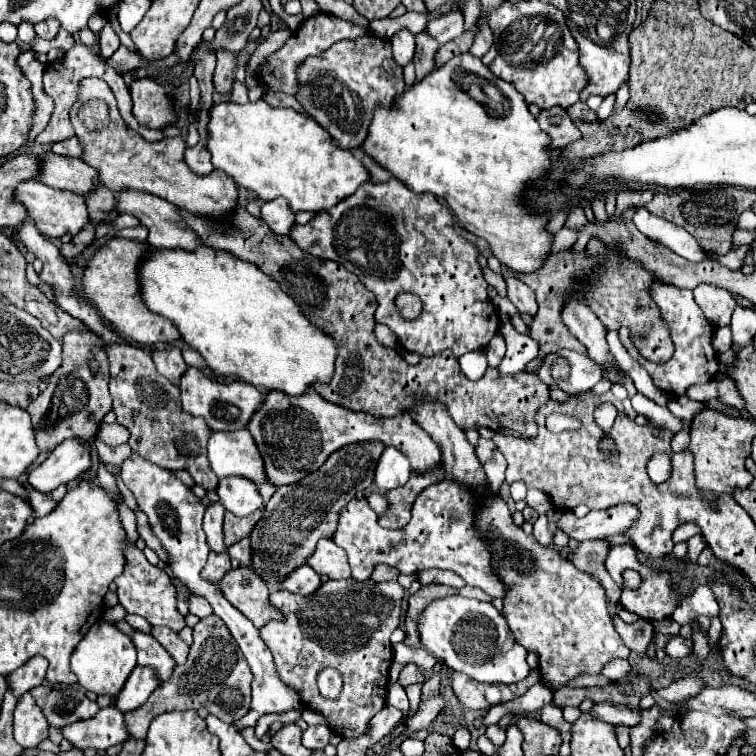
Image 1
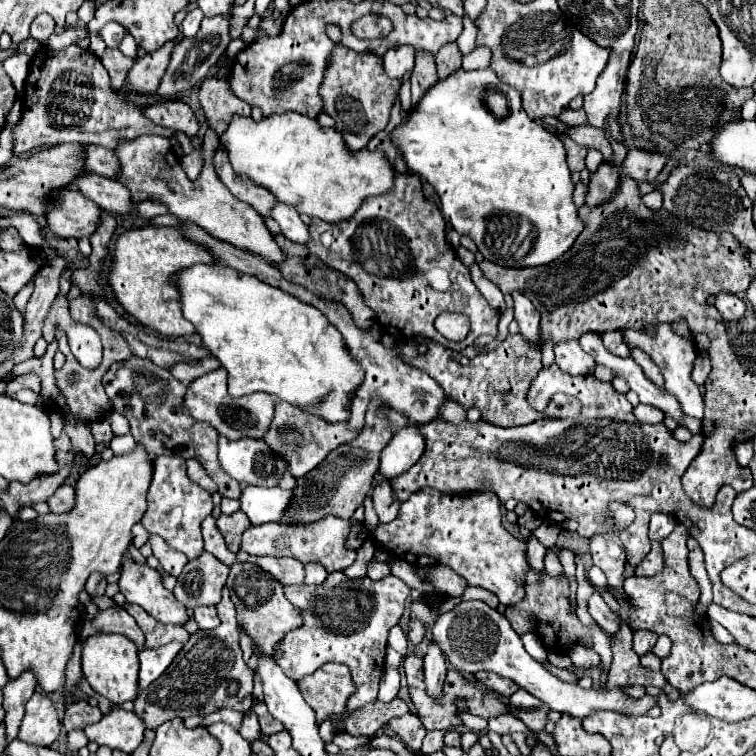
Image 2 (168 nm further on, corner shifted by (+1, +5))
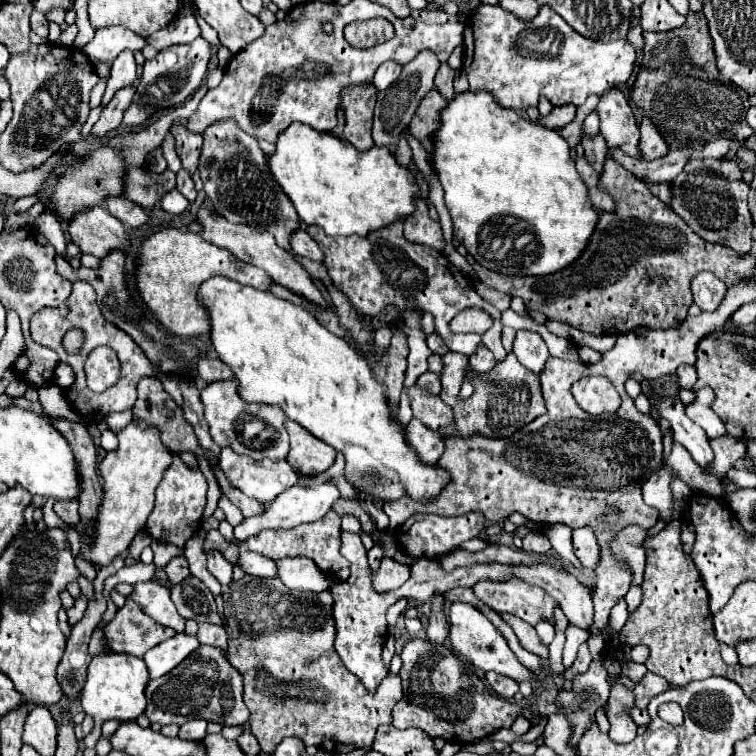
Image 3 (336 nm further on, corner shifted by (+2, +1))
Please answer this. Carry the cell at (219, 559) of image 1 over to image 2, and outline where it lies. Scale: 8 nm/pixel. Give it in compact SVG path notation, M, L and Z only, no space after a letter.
M204 551L198 559L186 563L172 593L188 609L200 605L214 607L220 603L220 591L226 583L226 577L228 567L216 561L214 555Z

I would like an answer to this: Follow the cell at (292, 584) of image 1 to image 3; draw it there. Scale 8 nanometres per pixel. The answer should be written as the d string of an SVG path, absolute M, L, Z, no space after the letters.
M241 551L239 565L245 573L257 575L257 577L277 577L277 563L251 551Z

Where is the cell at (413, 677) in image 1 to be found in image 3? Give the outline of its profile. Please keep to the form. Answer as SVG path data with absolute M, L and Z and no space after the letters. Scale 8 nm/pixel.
M415 637L403 647L401 659L403 667L399 677L403 679L403 699L393 709L393 725L397 729L421 727L431 737L443 737L465 745L477 743L497 729L509 729L521 715L527 721L533 721L529 709L491 695L491 689L483 683L483 673L465 661L459 661L447 647L435 649L433 645L427 645L427 639Z

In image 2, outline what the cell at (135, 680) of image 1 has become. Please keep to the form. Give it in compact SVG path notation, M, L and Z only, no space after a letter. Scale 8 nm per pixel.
M168 643L158 649L144 649L140 651L140 689L146 689L154 679L158 679L172 659L180 653L182 643Z

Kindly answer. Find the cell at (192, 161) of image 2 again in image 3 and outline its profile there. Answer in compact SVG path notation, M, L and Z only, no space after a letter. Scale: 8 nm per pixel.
M179 169L179 171L177 171L177 189L179 189L189 201L195 201L197 191L195 191L195 185L193 185L193 179L191 179L191 173L189 173L187 169Z

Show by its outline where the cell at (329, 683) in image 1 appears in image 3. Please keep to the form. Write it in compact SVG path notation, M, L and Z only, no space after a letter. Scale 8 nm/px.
M245 575L239 581L231 581L231 585L227 587L227 591L223 593L223 601L225 601L225 617L227 617L227 633L229 633L229 661L231 665L235 665L235 669L239 669L245 677L245 705L251 711L249 717L249 725L251 725L251 733L257 737L261 751L263 753L273 753L275 745L283 739L283 737L303 737L305 745L321 745L321 749L329 751L329 753L349 753L367 745L373 745L373 737L379 725L389 725L391 723L391 711L397 705L397 701L401 699L401 677L399 675L387 675L385 681L379 685L377 693L367 693L367 689L361 685L361 681L345 669L345 665L339 661L339 655L333 649L333 639L335 639L335 627L333 627L333 617L331 617L331 593L323 591L321 597L311 593L311 591L301 591L295 593L291 589L287 589L279 579L261 579L255 575Z

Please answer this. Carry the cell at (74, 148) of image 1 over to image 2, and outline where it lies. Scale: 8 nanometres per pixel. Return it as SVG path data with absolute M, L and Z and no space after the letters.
M88 145L86 149L86 167L92 173L98 173L100 177L108 179L118 179L116 173L120 173L120 167L116 165L116 155L110 149L98 147L98 145Z

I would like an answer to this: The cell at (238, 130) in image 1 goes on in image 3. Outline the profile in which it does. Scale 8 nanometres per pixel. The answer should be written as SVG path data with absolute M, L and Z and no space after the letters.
M291 123L281 131L275 141L275 153L265 155L265 159L271 175L297 209L299 219L307 225L323 227L333 237L363 235L399 217L405 219L413 213L413 195L419 195L415 177L397 165L389 149L371 147L359 153L351 143L303 123Z

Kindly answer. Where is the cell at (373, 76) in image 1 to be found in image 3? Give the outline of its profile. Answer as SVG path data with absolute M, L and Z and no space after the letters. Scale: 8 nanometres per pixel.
M373 83L349 85L341 91L341 107L345 111L343 139L349 141L357 151L373 147L373 109L377 103L377 87Z

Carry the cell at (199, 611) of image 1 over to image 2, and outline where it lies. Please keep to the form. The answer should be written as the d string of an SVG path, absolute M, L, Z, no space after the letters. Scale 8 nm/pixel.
M196 607L194 609L194 619L196 619L196 623L202 631L216 629L220 625L220 619L218 619L214 607Z

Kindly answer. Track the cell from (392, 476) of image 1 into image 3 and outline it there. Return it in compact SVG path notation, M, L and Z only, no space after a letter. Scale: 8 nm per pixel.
M411 419L405 427L405 441L423 465L435 465L443 453L443 433L427 429L419 419Z

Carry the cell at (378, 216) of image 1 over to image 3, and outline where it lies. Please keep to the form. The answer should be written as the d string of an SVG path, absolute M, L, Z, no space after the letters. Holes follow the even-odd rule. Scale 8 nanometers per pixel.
M393 221L391 225L385 225L381 229L371 231L369 235L351 235L351 237L329 237L323 233L323 229L309 225L309 235L321 245L321 251L325 255L323 265L329 271L329 277L333 279L335 287L349 299L349 303L363 315L381 315L387 307L397 309L399 317L403 317L405 311L423 311L431 313L435 317L435 331L441 335L449 351L471 355L477 345L483 341L495 355L497 361L501 361L507 351L501 345L501 313L489 305L483 297L477 295L473 285L465 279L461 271L455 269L449 259L427 245L411 243L403 237L403 221ZM469 307L481 307L493 317L493 325L483 335L455 335L449 331L449 321Z

